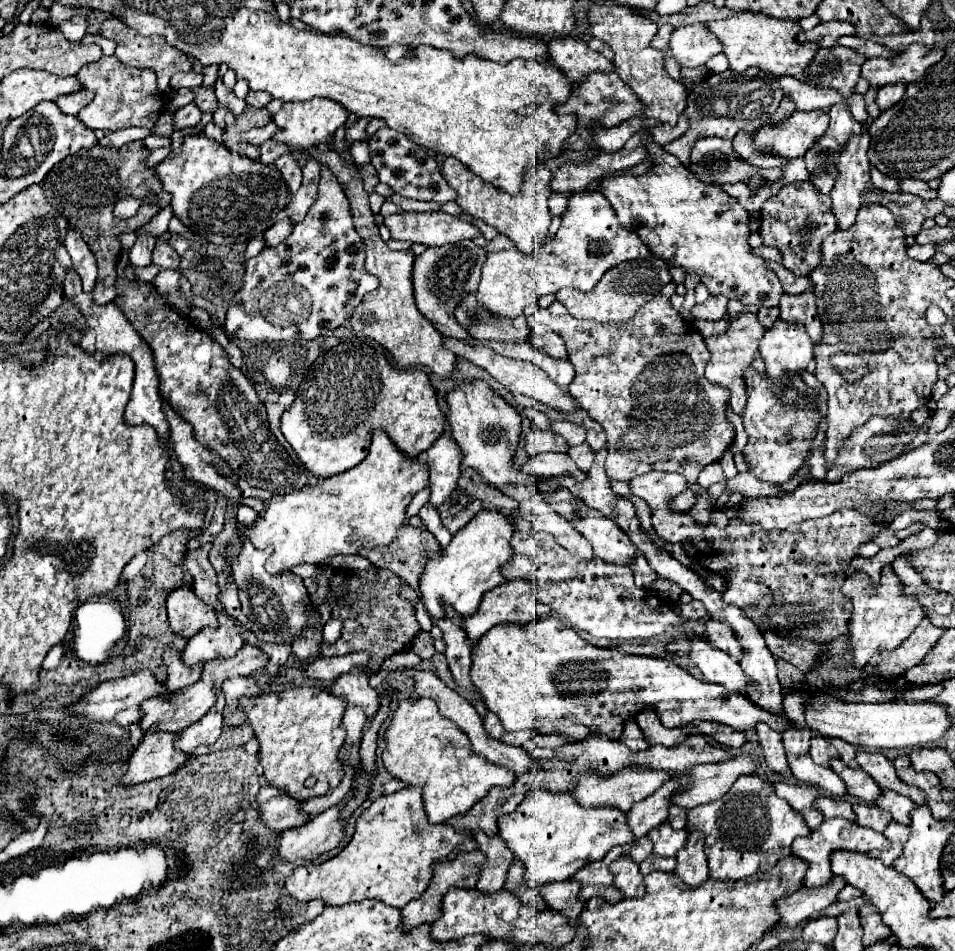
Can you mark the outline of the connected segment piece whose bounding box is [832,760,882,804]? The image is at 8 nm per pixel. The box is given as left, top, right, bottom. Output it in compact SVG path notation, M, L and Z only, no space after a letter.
M834 760L832 768L846 782L850 796L858 798L864 804L876 804L876 800L880 798L882 790L876 786L876 782L864 770L852 770L852 768L844 766L840 760Z

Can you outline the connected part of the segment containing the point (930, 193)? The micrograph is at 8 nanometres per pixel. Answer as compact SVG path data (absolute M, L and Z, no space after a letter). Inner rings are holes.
M902 180L900 182L900 194L914 194L914 196L930 200L936 196L936 190L930 190L928 184L920 182L920 180Z

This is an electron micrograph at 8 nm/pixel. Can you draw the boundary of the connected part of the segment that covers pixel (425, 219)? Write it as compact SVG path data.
M398 212L386 216L384 224L390 228L394 240L418 242L424 246L454 244L480 236L474 224L444 212Z

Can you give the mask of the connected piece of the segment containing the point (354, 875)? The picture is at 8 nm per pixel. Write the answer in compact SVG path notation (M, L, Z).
M408 786L408 788L402 788L394 794L390 794L390 796L376 798L356 820L354 836L350 838L350 842L346 844L346 848L338 856L334 856L318 866L296 868L286 878L284 888L294 900L300 900L300 902L322 900L326 906L338 908L338 906L344 906L350 902L360 902L364 898L376 898L386 906L402 910L412 898L418 898L426 890L426 886L432 878L432 864L454 856L456 846L462 840L468 840L466 832L458 834L446 824L430 824L426 820L426 812L422 806L422 790Z

